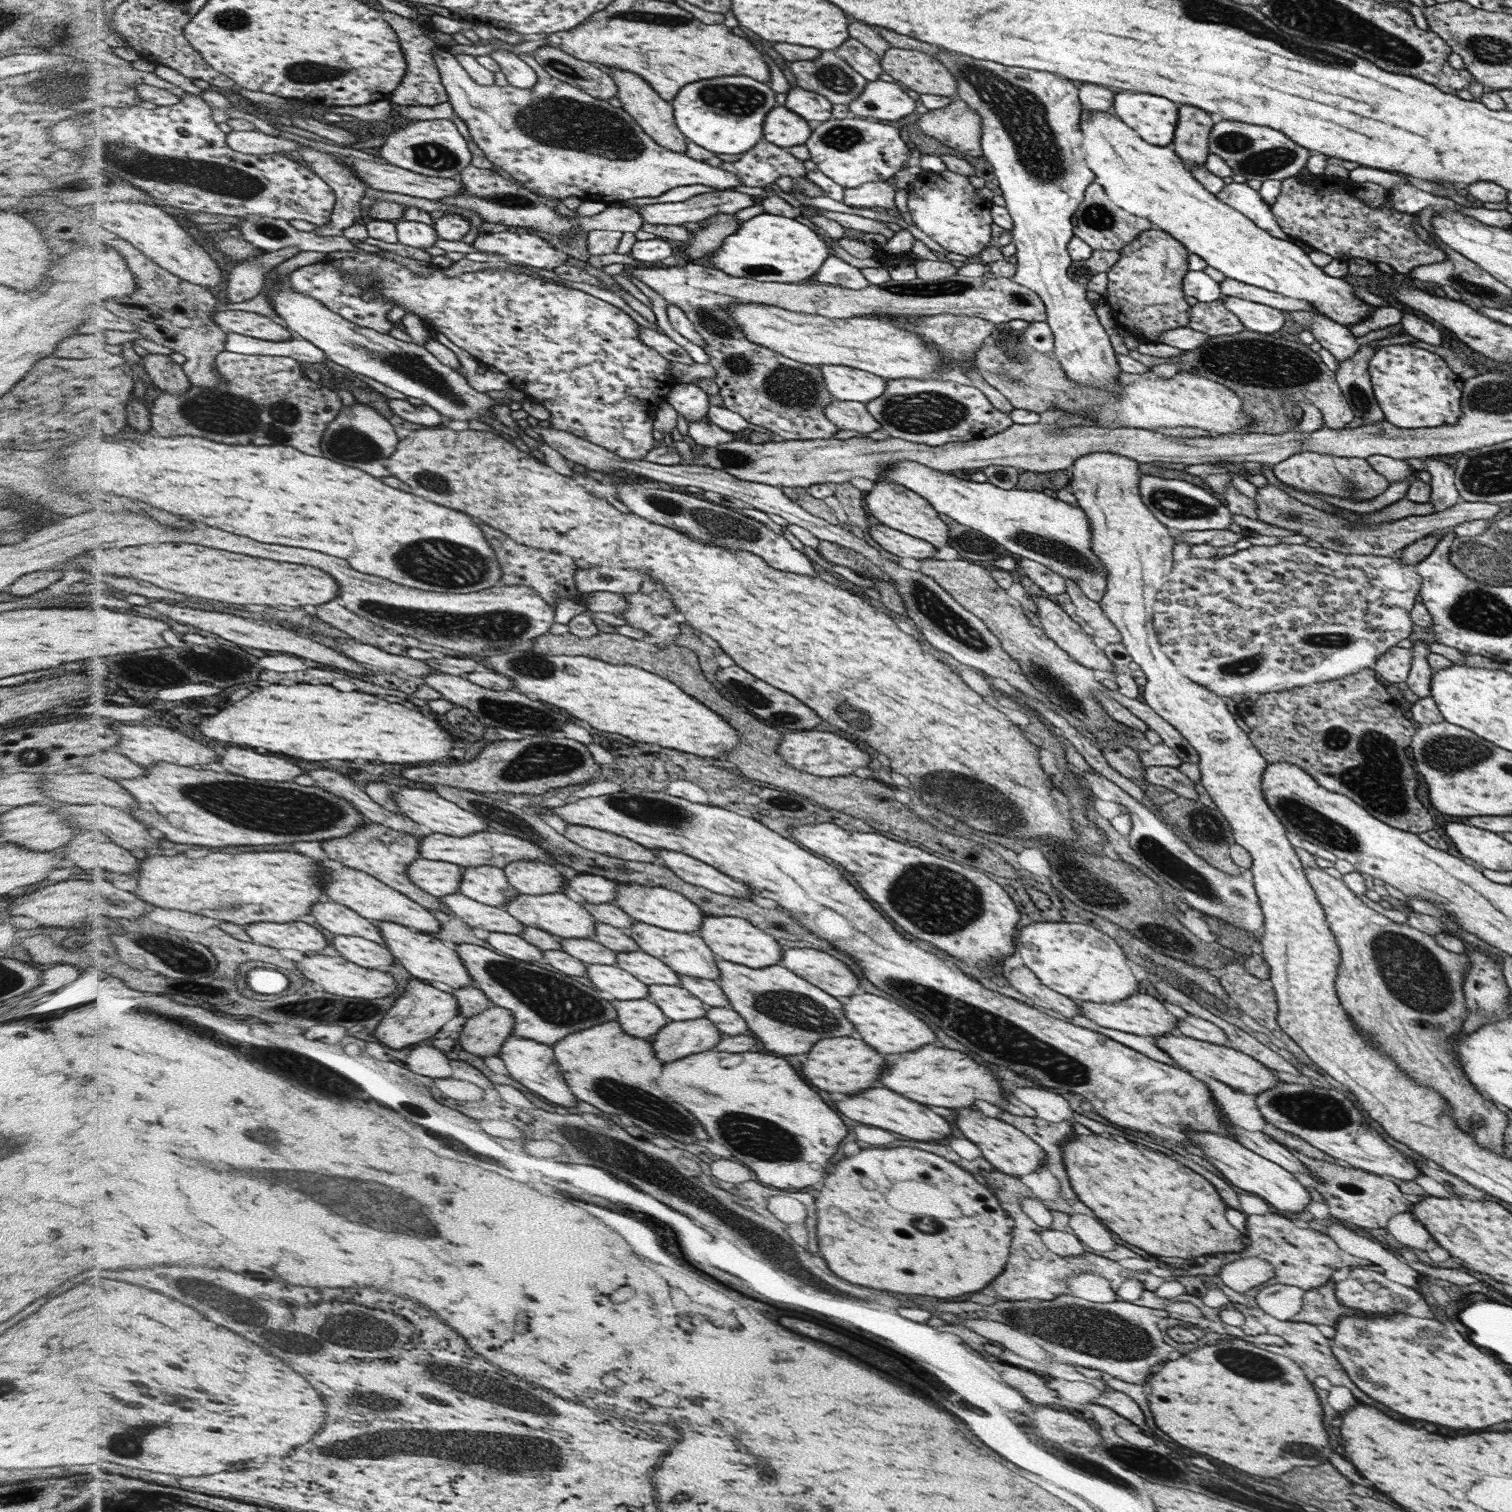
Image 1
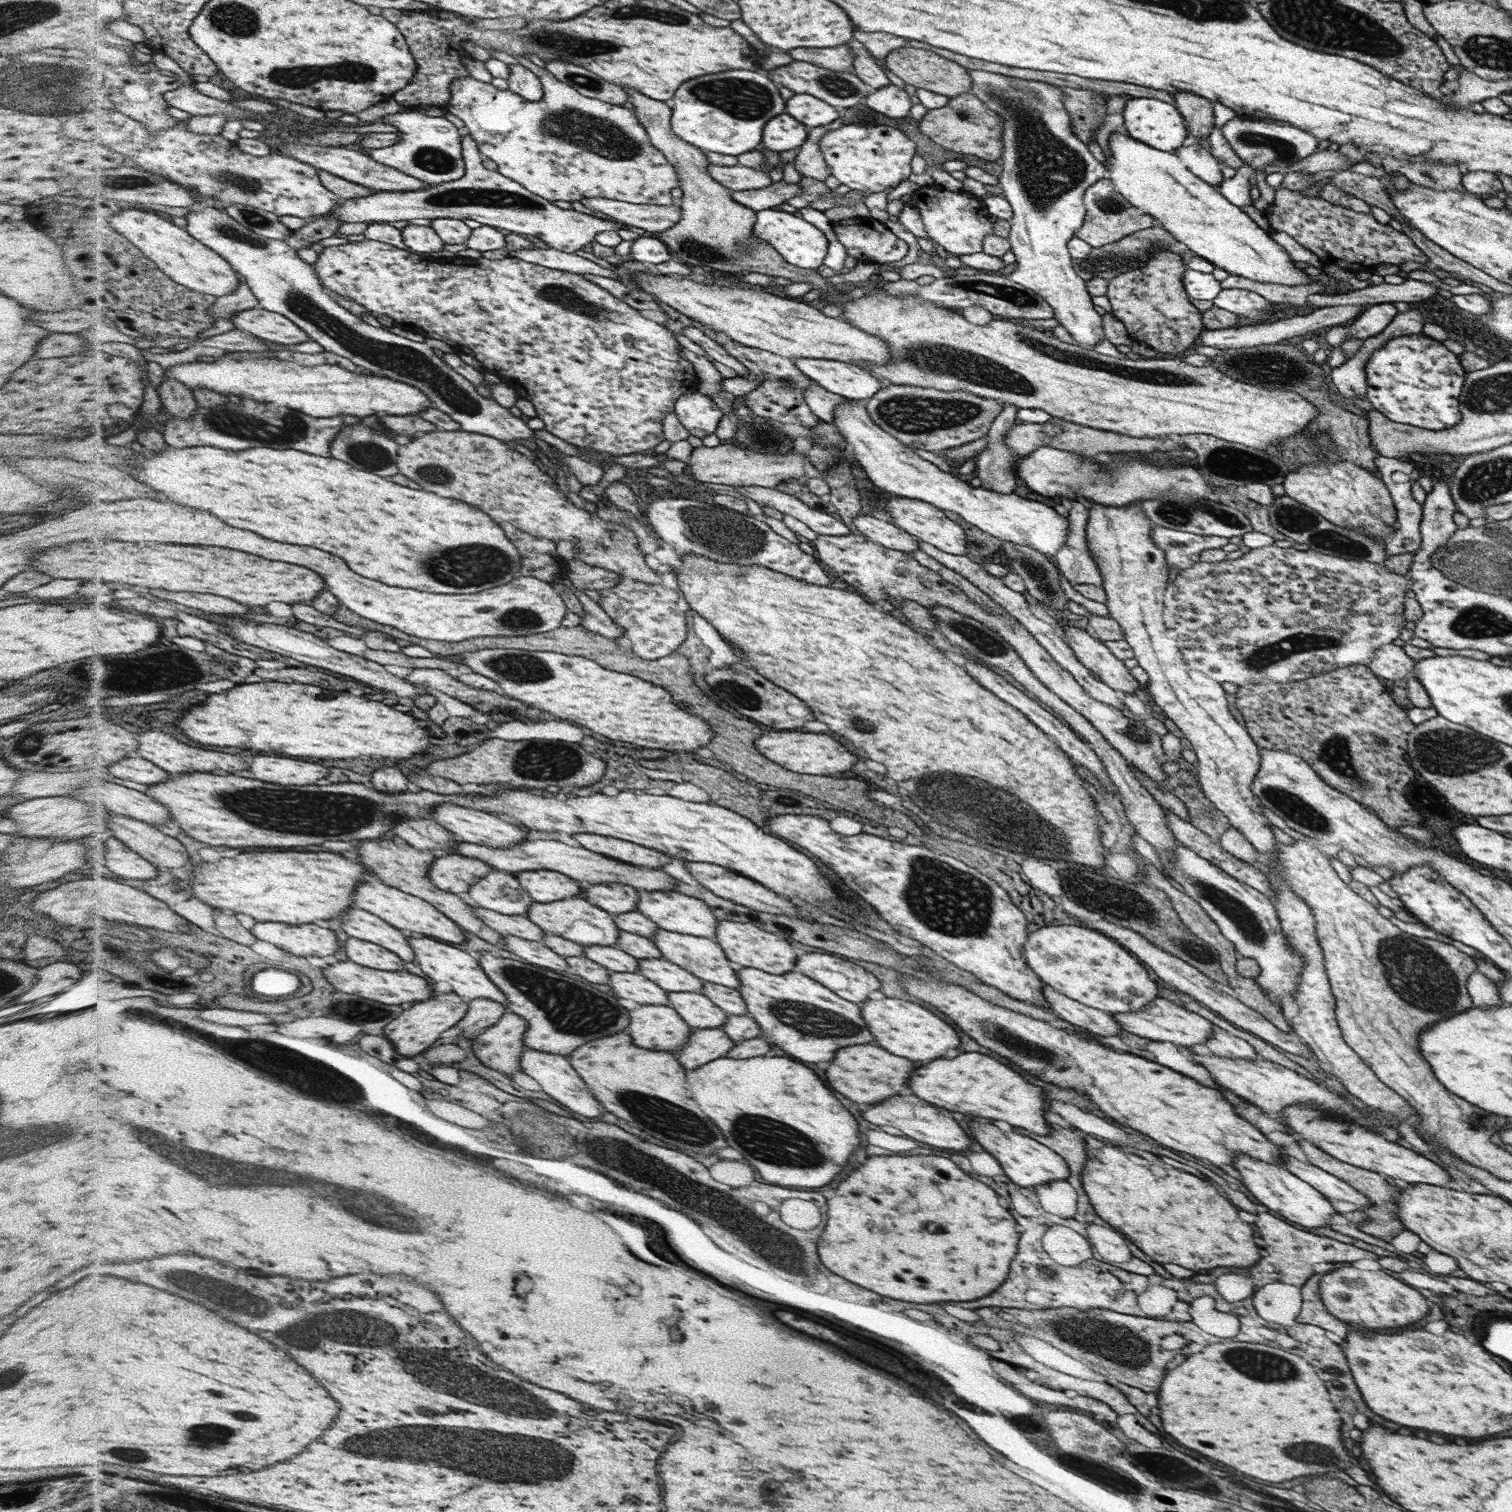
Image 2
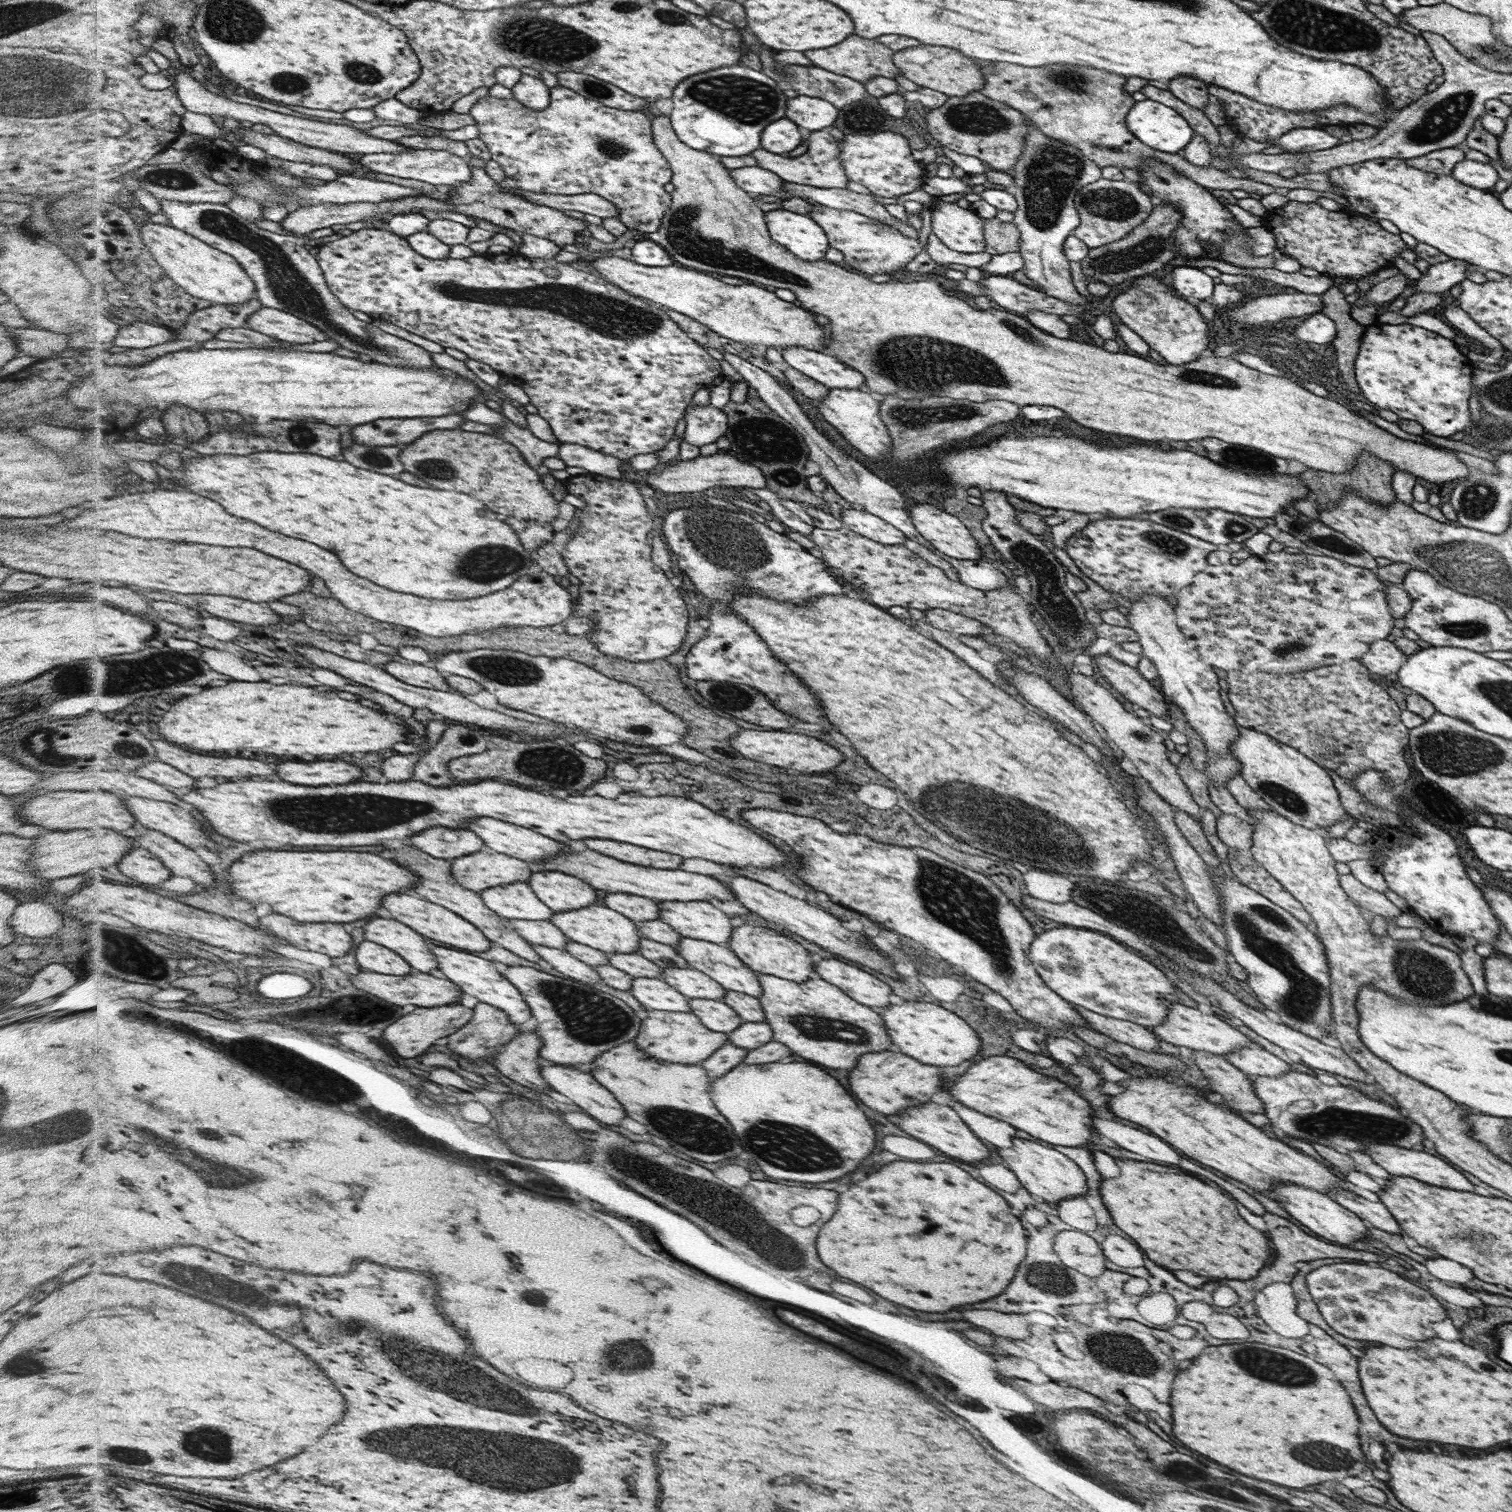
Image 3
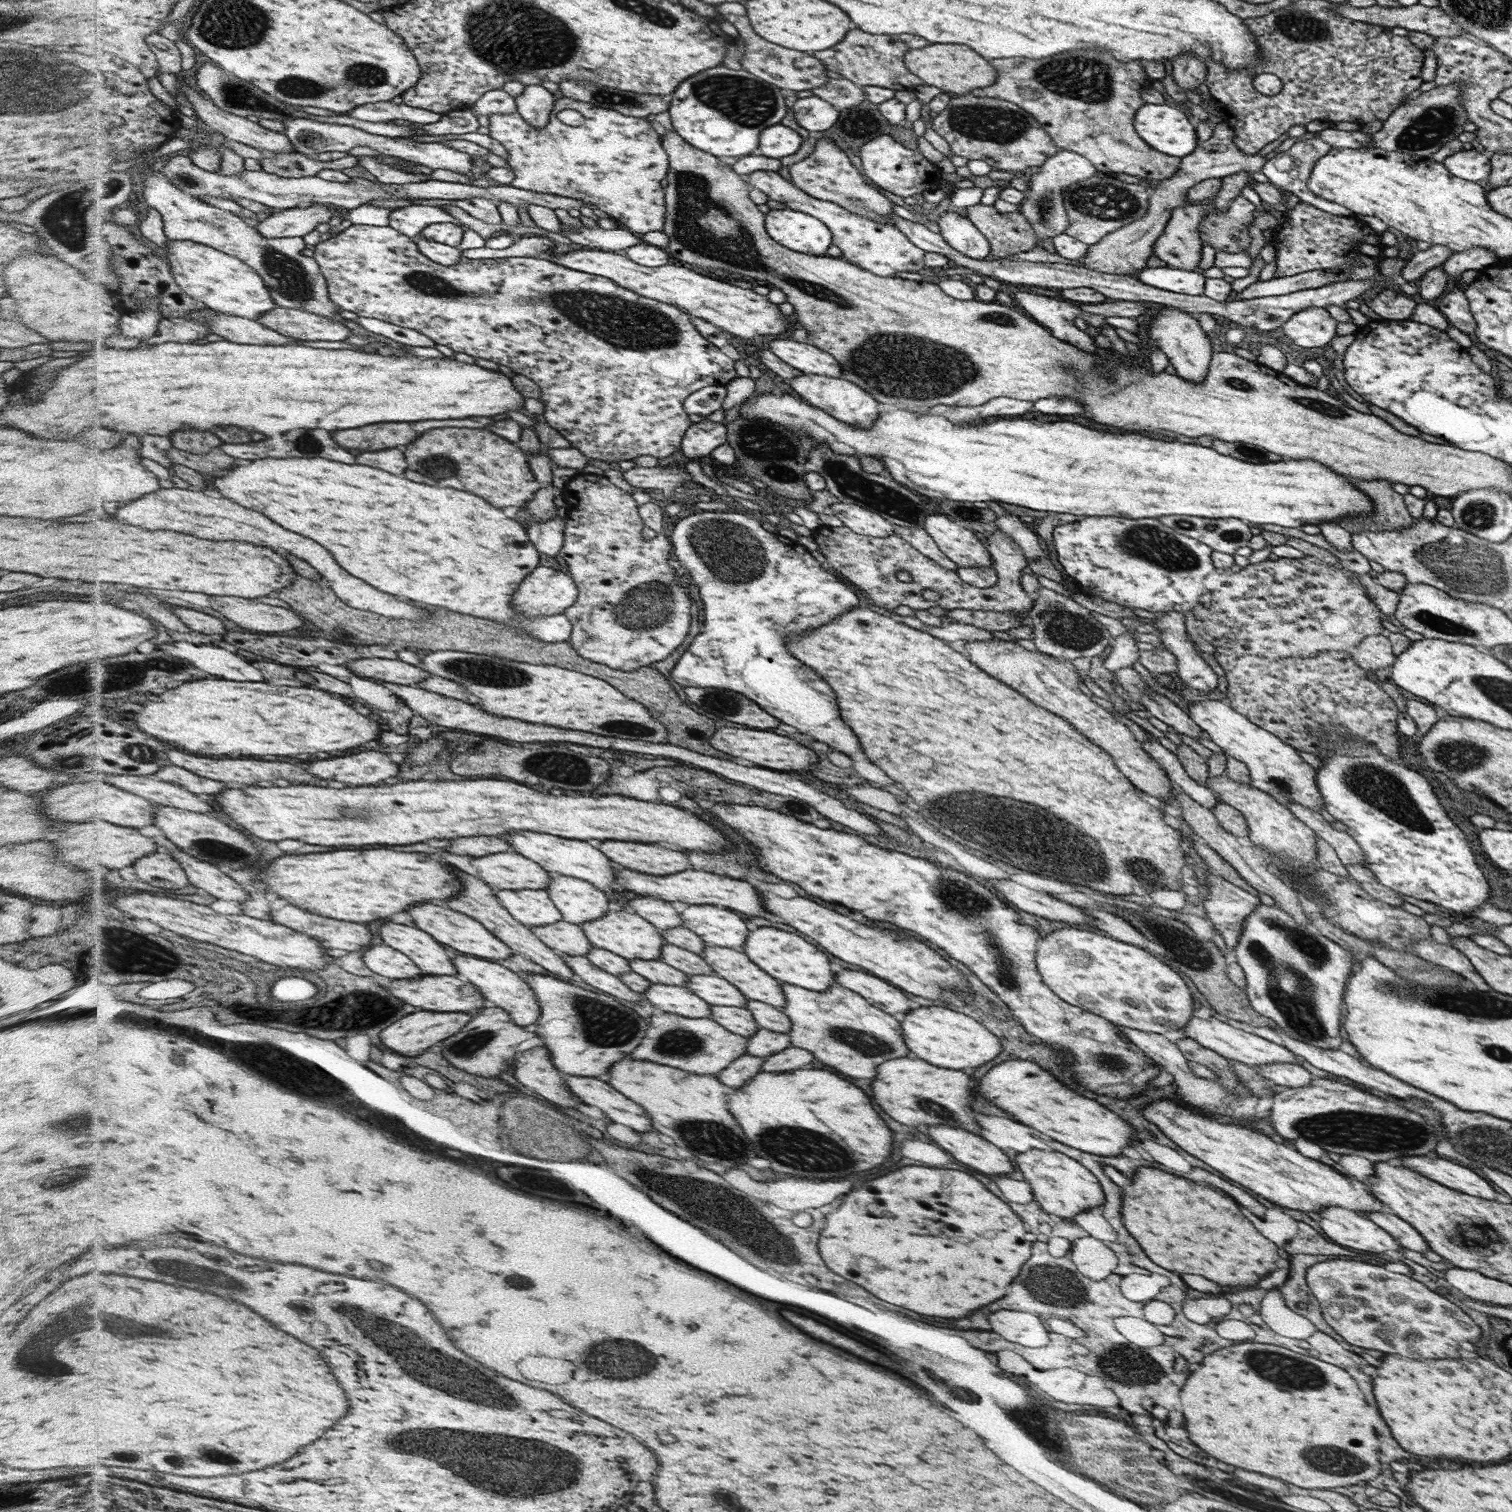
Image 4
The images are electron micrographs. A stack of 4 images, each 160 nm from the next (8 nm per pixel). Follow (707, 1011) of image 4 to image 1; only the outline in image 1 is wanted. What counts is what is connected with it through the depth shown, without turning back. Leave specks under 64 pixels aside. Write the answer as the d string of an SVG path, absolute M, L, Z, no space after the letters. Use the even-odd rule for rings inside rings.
M587 964L586 972L588 980L614 1000L650 999L648 984L616 965Z

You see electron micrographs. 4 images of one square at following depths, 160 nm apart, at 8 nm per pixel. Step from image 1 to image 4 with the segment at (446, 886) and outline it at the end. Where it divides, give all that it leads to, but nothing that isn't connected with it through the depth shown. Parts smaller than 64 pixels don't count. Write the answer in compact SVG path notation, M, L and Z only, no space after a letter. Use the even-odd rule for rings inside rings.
M516 851L487 854L470 862L493 890L547 890L552 874Z

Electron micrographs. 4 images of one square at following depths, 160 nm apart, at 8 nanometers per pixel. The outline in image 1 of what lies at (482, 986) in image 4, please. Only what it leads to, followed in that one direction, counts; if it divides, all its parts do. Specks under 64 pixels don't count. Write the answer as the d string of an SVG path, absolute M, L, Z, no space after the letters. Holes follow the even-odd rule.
M375 922L379 927L387 944L387 949L395 956L397 962L402 964L412 976L424 981L441 982L444 988L462 988L474 986L474 979L471 978L470 971L464 965L462 957L453 946L442 942L428 933L411 930L395 922Z

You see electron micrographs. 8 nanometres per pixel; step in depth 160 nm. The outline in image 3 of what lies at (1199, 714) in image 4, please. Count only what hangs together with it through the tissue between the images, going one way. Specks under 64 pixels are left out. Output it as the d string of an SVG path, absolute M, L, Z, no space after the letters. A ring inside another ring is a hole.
M1241 726L1241 733L1231 744L1231 751L1241 762L1241 772L1248 786L1256 791L1270 809L1290 822L1320 831L1351 816L1342 807L1327 770L1299 750L1278 742L1262 731Z

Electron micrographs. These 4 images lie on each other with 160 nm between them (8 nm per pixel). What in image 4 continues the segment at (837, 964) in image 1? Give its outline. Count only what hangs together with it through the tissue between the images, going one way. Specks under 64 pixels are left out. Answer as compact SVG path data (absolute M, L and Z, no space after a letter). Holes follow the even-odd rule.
M838 969L837 981L848 990L863 995L869 1003L872 1003L872 1006L879 1007L880 1010L887 1011L888 1014L898 1017L902 1015L902 1012L912 1010L908 1006L908 997L904 995L903 990L870 973Z

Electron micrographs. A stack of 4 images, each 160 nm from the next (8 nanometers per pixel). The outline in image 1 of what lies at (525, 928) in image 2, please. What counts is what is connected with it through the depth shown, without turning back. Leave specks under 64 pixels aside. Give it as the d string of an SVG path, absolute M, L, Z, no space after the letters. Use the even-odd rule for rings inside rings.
M452 893L441 898L450 909L451 916L462 919L470 928L482 928L491 933L519 935L524 924L514 919L503 908L488 906L467 898L462 893Z

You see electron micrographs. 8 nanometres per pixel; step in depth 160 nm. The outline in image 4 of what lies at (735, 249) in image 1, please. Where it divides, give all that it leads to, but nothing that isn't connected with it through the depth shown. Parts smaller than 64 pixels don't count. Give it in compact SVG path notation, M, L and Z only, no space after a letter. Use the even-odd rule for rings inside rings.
M784 206L767 214L767 229L776 242L802 254L824 256L834 238L827 223Z

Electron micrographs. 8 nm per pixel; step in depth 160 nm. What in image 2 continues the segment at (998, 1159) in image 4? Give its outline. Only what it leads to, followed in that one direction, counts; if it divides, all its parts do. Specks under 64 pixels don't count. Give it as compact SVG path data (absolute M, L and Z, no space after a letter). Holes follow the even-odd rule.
M896 1096L888 1098L888 1102L878 1102L874 1106L868 1106L862 1110L862 1116L878 1126L894 1126L904 1132L904 1136L936 1146L936 1148L948 1148L948 1150L962 1150L960 1153L966 1153L970 1150L970 1138L968 1134L958 1126L958 1122L950 1116L948 1110L932 1106L916 1096Z

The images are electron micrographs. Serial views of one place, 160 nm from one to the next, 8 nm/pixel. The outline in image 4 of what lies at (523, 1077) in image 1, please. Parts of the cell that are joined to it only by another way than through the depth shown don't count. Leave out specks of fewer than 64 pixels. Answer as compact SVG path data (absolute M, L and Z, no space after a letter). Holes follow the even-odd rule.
M566 1075L566 1085L588 1106L600 1108L612 1123L623 1124L636 1132L654 1130L651 1115L642 1106L614 1090L610 1084L596 1078L578 1078Z

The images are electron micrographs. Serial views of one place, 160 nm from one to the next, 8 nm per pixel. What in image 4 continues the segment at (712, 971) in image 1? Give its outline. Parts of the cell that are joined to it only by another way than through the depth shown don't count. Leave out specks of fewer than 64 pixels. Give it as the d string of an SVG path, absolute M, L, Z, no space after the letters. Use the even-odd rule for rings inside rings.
M706 945L700 956L720 978L734 983L748 999L765 1002L777 1009L786 1005L782 982L752 963L746 952Z

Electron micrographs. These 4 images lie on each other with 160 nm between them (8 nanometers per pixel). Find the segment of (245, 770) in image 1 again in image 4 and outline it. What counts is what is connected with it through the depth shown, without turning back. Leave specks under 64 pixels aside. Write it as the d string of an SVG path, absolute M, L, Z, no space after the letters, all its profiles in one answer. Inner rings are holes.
M360 752L334 760L312 762L312 774L326 780L338 780L349 786L381 784L398 773L399 764L382 752Z

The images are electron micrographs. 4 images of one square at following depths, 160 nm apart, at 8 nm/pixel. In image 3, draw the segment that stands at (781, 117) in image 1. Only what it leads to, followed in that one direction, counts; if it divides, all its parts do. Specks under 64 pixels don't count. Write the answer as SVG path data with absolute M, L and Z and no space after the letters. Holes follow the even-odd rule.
M781 118L774 121L768 130L764 130L764 146L768 152L783 155L802 144L802 134L798 130L798 124L791 119Z

